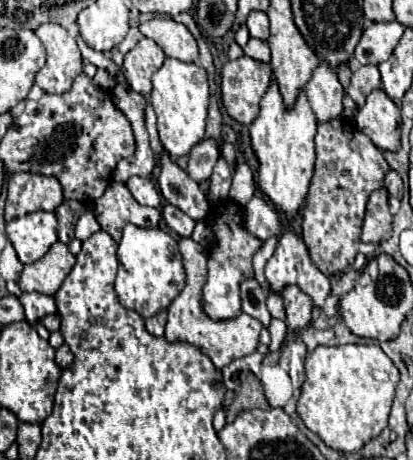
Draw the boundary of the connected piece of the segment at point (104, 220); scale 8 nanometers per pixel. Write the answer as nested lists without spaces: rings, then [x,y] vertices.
[[[111,182],[103,196],[93,202],[93,214],[101,228],[111,234],[115,242],[121,240],[125,224],[137,224],[141,228],[157,228],[161,212],[151,206],[141,206],[125,184]]]

